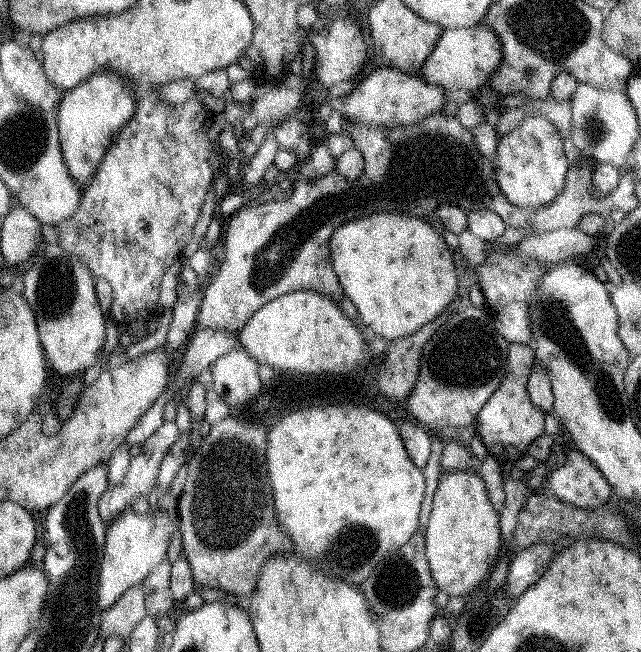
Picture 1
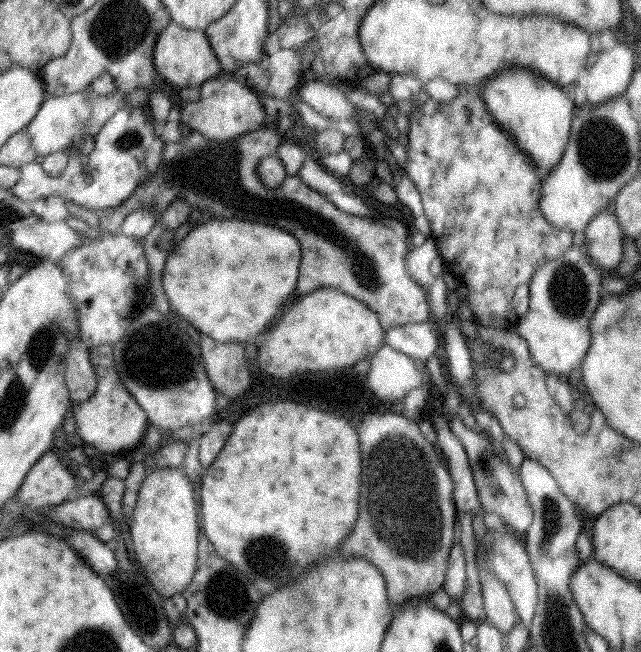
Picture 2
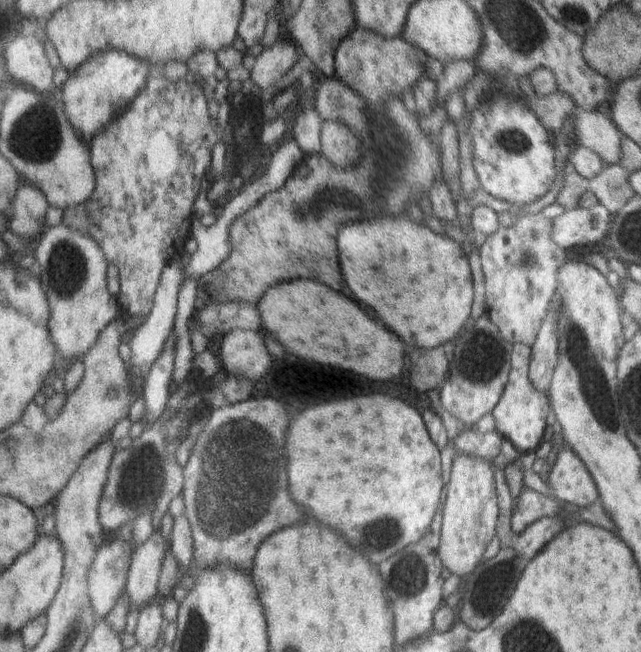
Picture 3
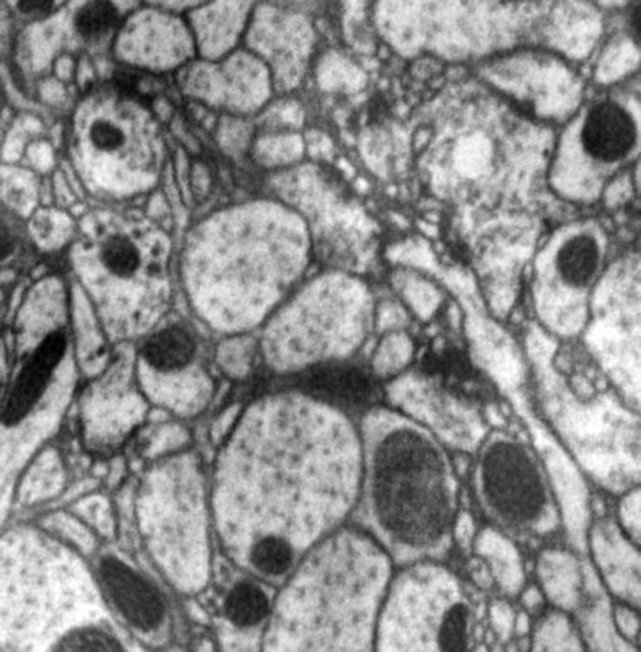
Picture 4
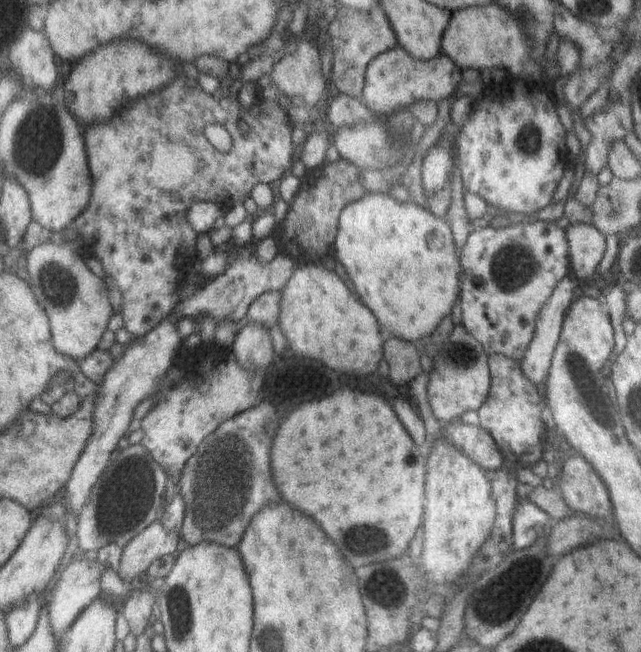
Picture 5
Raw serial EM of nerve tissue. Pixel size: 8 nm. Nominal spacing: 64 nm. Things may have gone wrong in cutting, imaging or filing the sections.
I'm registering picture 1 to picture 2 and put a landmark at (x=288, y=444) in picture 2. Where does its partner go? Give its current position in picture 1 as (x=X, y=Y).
(x=342, y=438)

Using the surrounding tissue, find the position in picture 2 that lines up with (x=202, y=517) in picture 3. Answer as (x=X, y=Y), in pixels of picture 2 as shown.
(x=436, y=533)

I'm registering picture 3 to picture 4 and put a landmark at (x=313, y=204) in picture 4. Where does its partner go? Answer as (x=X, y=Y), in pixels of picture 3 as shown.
(x=323, y=207)

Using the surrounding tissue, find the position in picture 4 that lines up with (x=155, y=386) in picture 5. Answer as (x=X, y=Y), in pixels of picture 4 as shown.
(x=485, y=371)

